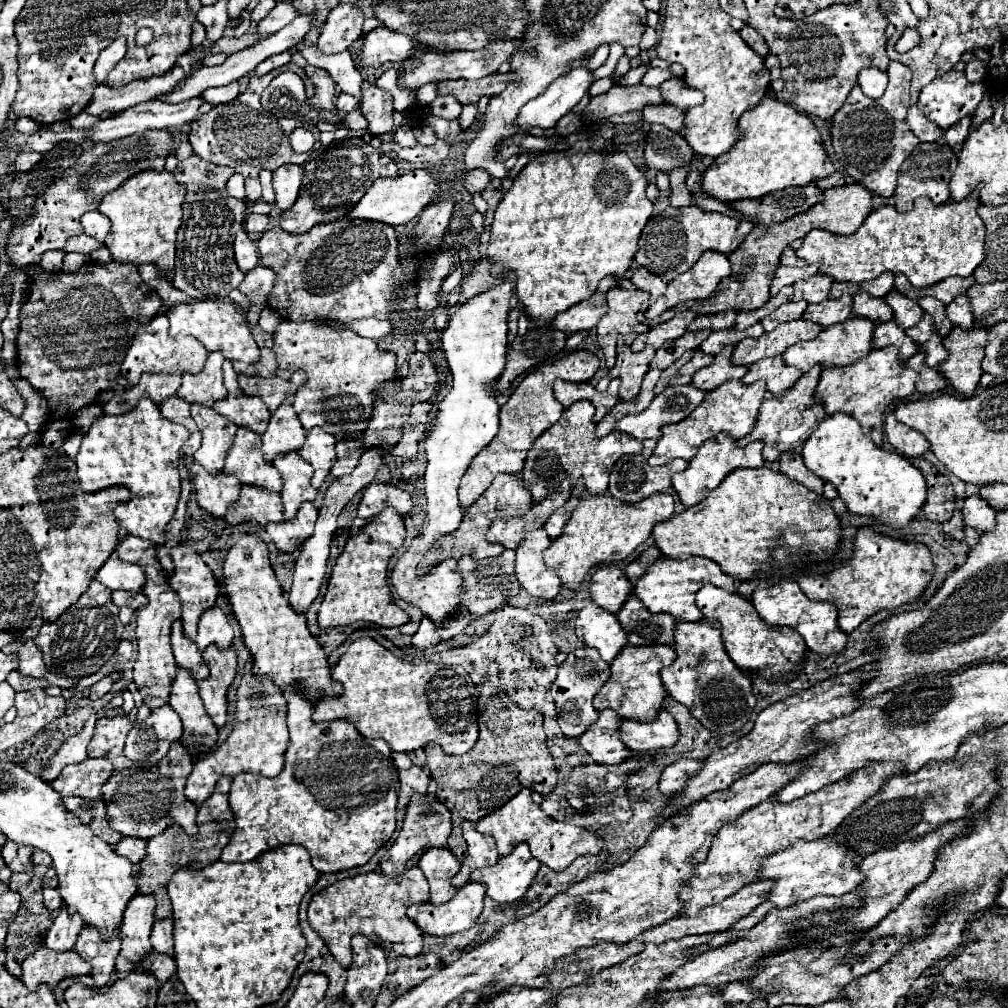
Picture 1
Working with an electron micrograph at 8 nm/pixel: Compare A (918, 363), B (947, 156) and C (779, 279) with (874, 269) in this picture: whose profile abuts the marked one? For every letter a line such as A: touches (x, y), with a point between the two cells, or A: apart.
A: apart
B: touches (915, 199)
C: touches (815, 263)

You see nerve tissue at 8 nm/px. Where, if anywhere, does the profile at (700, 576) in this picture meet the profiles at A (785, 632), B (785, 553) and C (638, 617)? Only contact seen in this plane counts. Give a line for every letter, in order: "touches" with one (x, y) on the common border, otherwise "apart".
A: touches (712, 585)
B: touches (704, 557)
C: touches (650, 610)

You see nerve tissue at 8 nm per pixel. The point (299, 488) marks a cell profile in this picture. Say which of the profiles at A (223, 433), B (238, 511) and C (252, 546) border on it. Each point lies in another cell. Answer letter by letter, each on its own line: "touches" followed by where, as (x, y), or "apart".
A: apart
B: touches (282, 505)
C: apart

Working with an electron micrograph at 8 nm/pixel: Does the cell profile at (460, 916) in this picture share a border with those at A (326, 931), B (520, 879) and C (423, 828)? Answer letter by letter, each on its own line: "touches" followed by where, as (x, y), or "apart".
A: touches (411, 918)
B: touches (483, 884)
C: apart

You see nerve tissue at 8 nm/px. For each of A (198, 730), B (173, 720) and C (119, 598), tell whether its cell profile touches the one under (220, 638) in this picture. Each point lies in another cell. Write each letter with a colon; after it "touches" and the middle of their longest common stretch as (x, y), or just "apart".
A: apart
B: apart
C: apart

